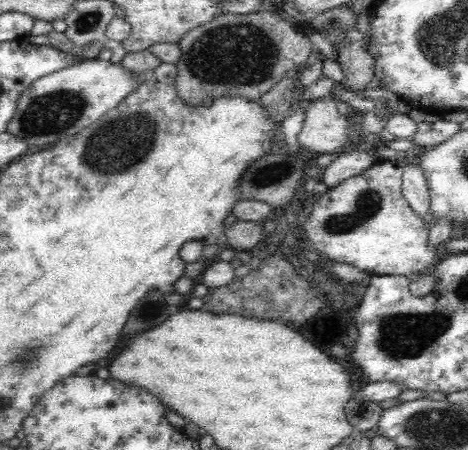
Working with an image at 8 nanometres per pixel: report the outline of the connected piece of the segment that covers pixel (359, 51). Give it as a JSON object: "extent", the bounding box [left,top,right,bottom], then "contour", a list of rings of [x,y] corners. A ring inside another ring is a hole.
{"extent":[337,42,373,94],"contour":[[[359,42],[342,49],[337,61],[350,91],[360,94],[373,86],[373,60]]]}

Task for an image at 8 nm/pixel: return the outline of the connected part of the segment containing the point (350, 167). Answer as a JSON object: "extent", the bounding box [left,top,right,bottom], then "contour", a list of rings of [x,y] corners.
{"extent":[318,150,380,188],"contour":[[[344,150],[339,152],[340,156],[330,162],[330,166],[318,171],[321,181],[329,188],[338,186],[347,178],[365,171],[368,166],[377,163],[380,159],[372,152],[364,150],[354,151]]]}

